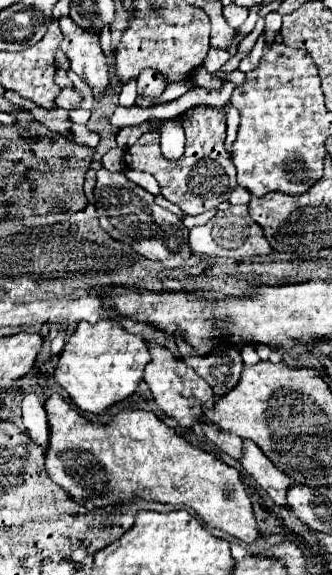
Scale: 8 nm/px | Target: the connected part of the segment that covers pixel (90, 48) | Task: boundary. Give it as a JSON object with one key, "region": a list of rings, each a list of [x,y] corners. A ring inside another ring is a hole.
{"region":[[[69,16],[61,18],[59,26],[63,32],[61,52],[65,52],[71,60],[71,70],[91,86],[97,104],[109,86],[107,58],[101,50],[99,38],[95,32],[79,28]]]}

